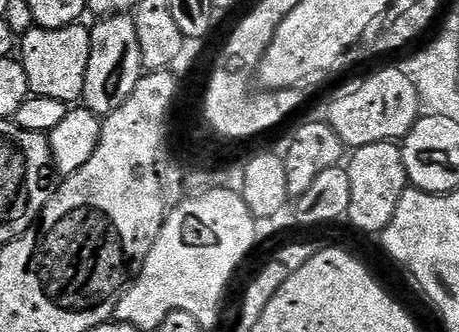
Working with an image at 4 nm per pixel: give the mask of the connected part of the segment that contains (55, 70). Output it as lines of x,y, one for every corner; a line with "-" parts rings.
79,22
63,28
35,26
27,36
21,37
20,59
24,74
28,74
28,86
33,95
56,98
56,102
64,102
67,106
81,101
90,57
90,28
84,25

